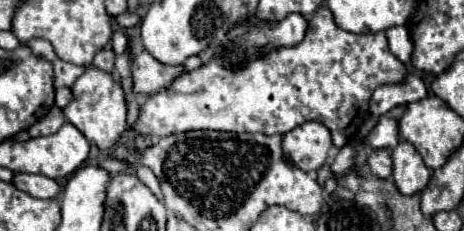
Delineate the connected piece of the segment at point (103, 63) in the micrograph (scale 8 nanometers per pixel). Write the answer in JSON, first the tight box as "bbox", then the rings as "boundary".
{"bbox":[93,47,115,73],"boundary":[[[107,47],[107,49],[101,49],[101,51],[95,55],[93,65],[95,65],[97,69],[103,69],[105,73],[111,73],[113,67],[115,67],[115,53],[113,53],[109,47]]]}

